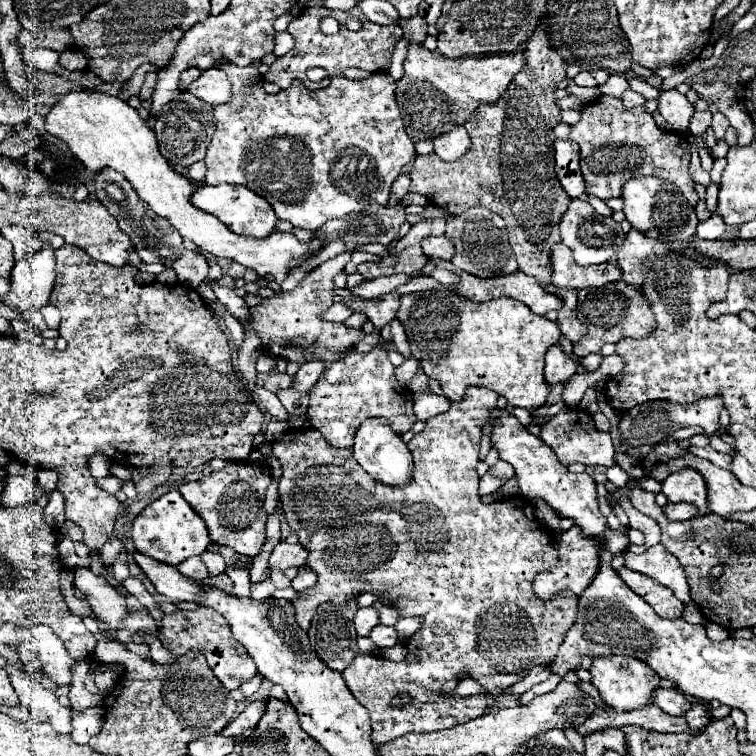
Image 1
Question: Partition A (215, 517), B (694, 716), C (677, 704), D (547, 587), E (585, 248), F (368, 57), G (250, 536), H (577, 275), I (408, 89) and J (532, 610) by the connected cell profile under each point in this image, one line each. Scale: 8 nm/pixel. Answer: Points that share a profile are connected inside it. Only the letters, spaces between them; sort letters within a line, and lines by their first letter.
A G
B
C
D
E
F
H
I
J

